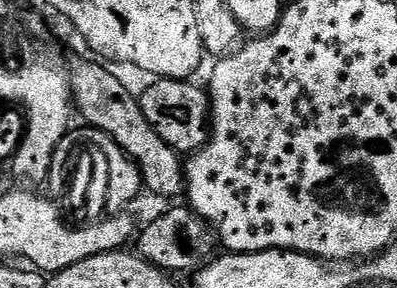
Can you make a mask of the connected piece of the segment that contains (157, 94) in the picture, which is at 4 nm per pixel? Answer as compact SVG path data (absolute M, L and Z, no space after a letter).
M156 79L141 92L139 105L145 118L149 118L149 126L176 152L194 154L207 143L211 131L211 101L208 93L204 89L202 92L195 82Z

